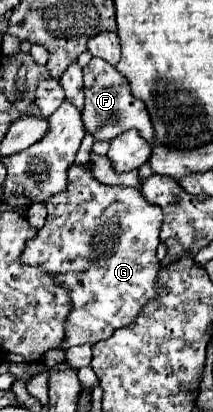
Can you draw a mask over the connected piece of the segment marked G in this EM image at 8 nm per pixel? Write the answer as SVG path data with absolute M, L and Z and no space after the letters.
M89 165L69 169L67 191L49 199L45 227L37 231L37 235L27 243L23 255L19 257L25 265L43 267L43 271L53 275L55 283L65 287L71 295L73 307L65 323L65 337L61 343L63 351L75 345L95 345L97 341L109 339L115 329L133 323L141 307L157 295L157 273L161 263L157 261L155 253L159 245L161 221L161 209L147 203L147 199L137 193L137 189L103 185L93 177Z

